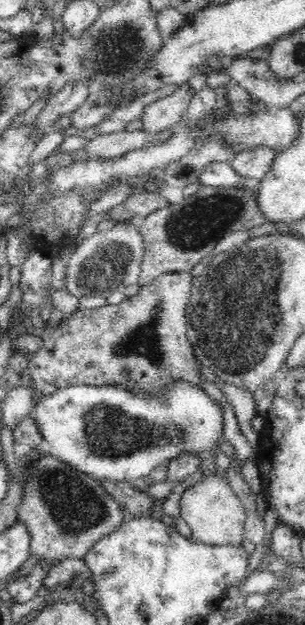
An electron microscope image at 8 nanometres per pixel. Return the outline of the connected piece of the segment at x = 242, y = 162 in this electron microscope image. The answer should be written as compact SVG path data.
M269 147L247 149L237 153L229 164L240 176L260 181L271 169L278 153L277 150Z

